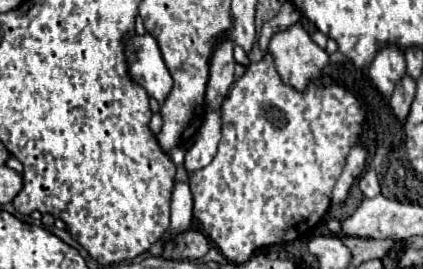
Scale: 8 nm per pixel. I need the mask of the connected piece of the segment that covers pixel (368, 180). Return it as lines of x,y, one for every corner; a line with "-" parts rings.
367,169
361,177
359,177
359,189
363,191
365,197
377,197
381,191
379,191
379,181
377,181
377,175
373,169

